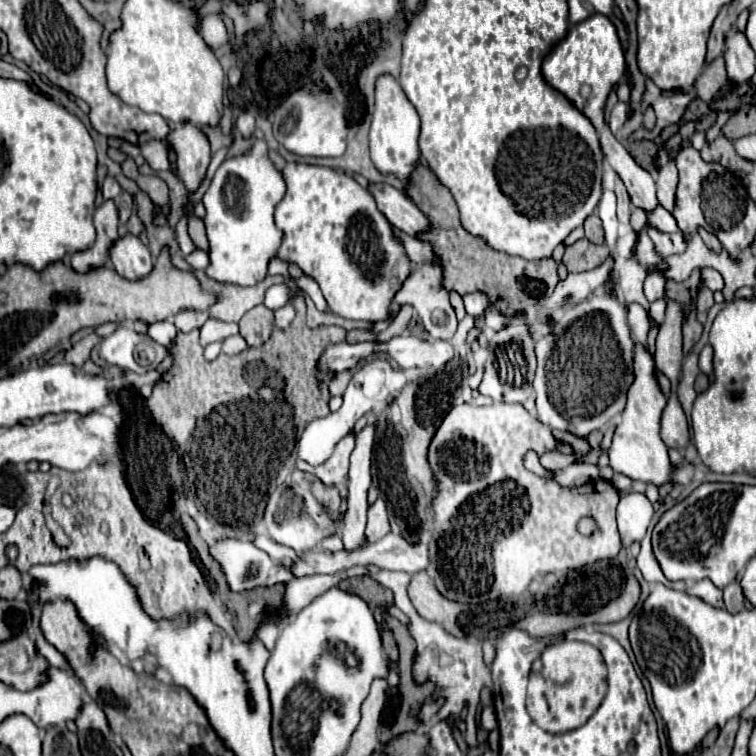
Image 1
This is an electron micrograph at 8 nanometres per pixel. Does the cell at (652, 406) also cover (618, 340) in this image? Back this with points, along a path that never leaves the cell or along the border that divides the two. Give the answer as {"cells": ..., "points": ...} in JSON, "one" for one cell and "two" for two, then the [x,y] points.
{"cells":"two","points":[[617,418],[619,414],[625,409],[627,399],[626,393],[633,381],[634,342]]}

